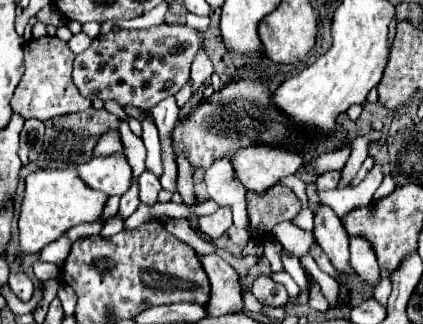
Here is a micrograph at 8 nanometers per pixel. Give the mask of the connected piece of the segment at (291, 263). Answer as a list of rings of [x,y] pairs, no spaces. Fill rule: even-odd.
[[[284,251],[284,253],[282,253],[282,261],[284,261],[284,271],[292,275],[292,279],[298,283],[300,291],[308,291],[306,275],[304,275],[304,271],[302,271],[302,267],[300,267],[298,257],[292,255],[292,253],[288,253],[288,251]]]

